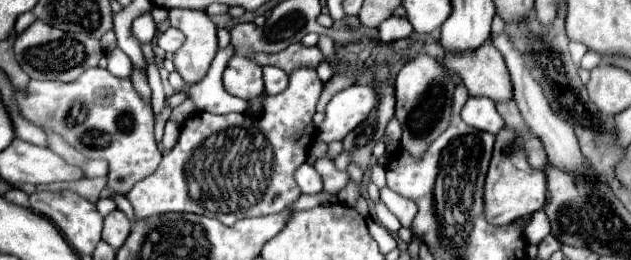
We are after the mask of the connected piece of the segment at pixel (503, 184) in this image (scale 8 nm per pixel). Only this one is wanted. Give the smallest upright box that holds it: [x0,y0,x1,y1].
[485,128,547,226]

